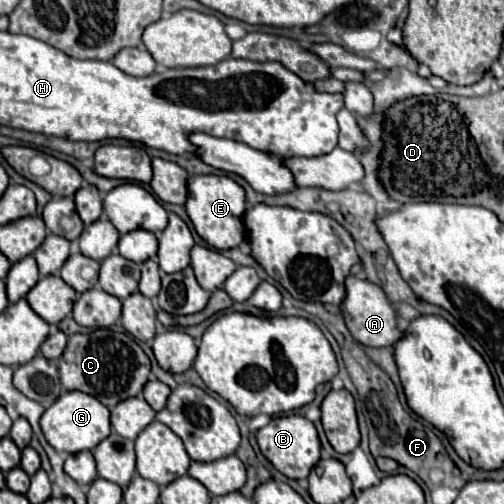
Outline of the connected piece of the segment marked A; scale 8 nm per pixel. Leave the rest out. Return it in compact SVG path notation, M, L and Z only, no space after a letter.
M356 276L346 278L346 298L342 304L342 312L344 312L348 330L364 346L388 348L388 346L394 346L406 334L398 328L398 322L396 322L398 314L396 314L394 306L390 304L390 300L386 298L384 290L380 290L380 286L368 282L368 280L360 280Z

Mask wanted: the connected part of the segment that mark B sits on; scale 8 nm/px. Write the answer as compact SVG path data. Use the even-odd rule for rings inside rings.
M300 414L272 418L264 428L256 432L256 442L264 458L288 478L296 478L296 480L308 478L312 466L320 460L320 440L318 440L316 428L308 418Z

